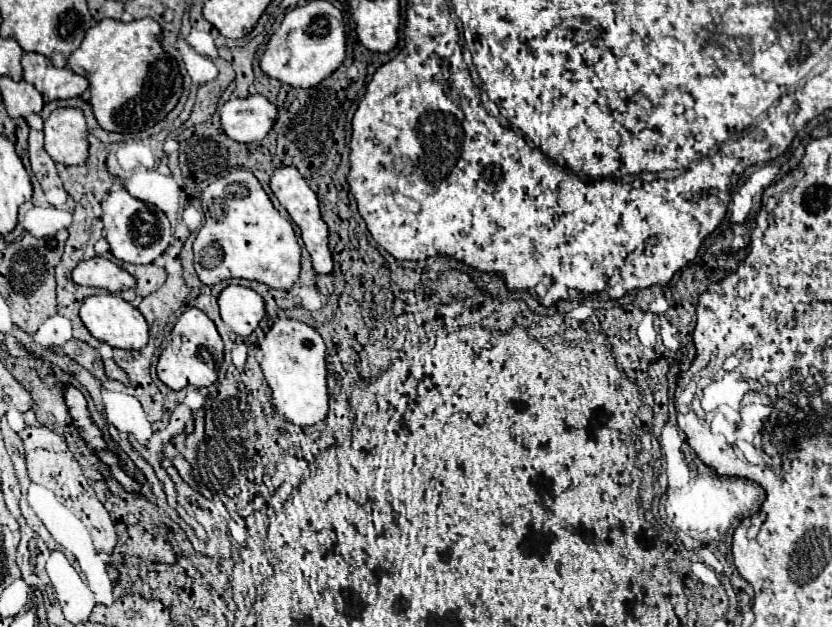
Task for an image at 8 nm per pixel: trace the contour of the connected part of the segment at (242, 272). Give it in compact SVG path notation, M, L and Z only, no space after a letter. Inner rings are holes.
M237 169L217 179L215 183L207 185L201 193L201 203L205 219L193 241L193 253L195 253L195 271L205 285L215 285L223 279L239 277L265 283L273 289L289 289L297 281L301 247L297 243L293 225L279 215L279 211L273 207L271 199L267 197L267 193L263 191L263 187L259 185L257 177L251 171Z

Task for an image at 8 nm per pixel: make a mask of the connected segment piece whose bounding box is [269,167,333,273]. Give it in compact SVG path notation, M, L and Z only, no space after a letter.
M279 167L273 171L271 175L271 181L269 181L269 187L273 191L273 195L279 199L279 203L287 209L289 217L293 219L293 223L301 229L301 239L311 255L311 261L313 261L313 269L317 273L331 273L333 269L333 261L331 261L331 253L327 249L327 225L323 223L321 219L321 213L319 213L319 203L317 203L317 197L315 193L309 189L309 185L305 183L305 179L301 177L301 173L295 169L295 167Z

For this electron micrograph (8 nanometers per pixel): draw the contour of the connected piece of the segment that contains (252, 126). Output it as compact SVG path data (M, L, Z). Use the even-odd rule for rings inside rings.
M249 95L245 99L233 97L221 107L219 115L221 115L221 125L225 135L229 135L233 141L239 143L253 143L253 141L261 141L271 131L277 119L277 107L271 101L267 101L263 95Z

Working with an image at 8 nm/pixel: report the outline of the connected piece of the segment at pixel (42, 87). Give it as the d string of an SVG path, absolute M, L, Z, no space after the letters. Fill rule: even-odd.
M25 53L23 55L23 79L37 87L47 101L79 97L87 91L89 83L85 77L63 67L57 69L45 55Z

